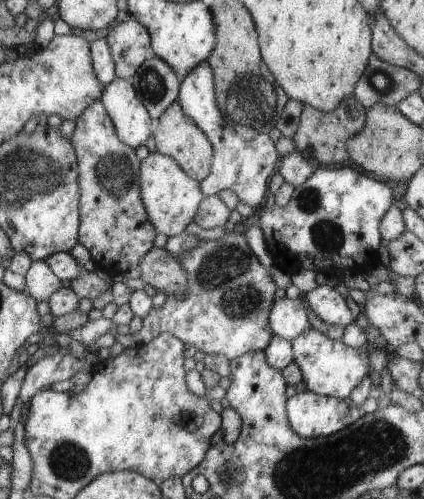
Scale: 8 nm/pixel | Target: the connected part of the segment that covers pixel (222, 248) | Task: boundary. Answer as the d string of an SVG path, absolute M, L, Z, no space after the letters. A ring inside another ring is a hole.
M231 225L225 226L225 234L220 239L201 240L193 249L176 256L179 265L187 274L186 290L178 296L167 296L166 302L161 307L151 309L149 315L143 320L142 327L137 333L116 334L114 337L124 348L132 348L151 343L159 334L167 332L184 344L189 343L205 354L221 354L228 360L254 351L264 351L274 336L268 320L272 305L273 295L277 286L269 271L261 265L243 232Z

